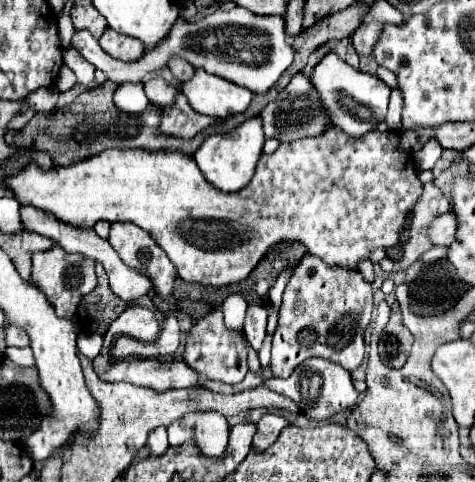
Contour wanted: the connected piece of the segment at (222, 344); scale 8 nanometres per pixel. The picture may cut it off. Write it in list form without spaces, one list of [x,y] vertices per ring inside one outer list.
[[[219,309],[207,313],[203,319],[199,319],[185,343],[183,361],[195,369],[199,375],[223,383],[239,383],[247,375],[247,349],[243,343],[243,337],[239,333],[233,333],[225,327],[223,315]]]

